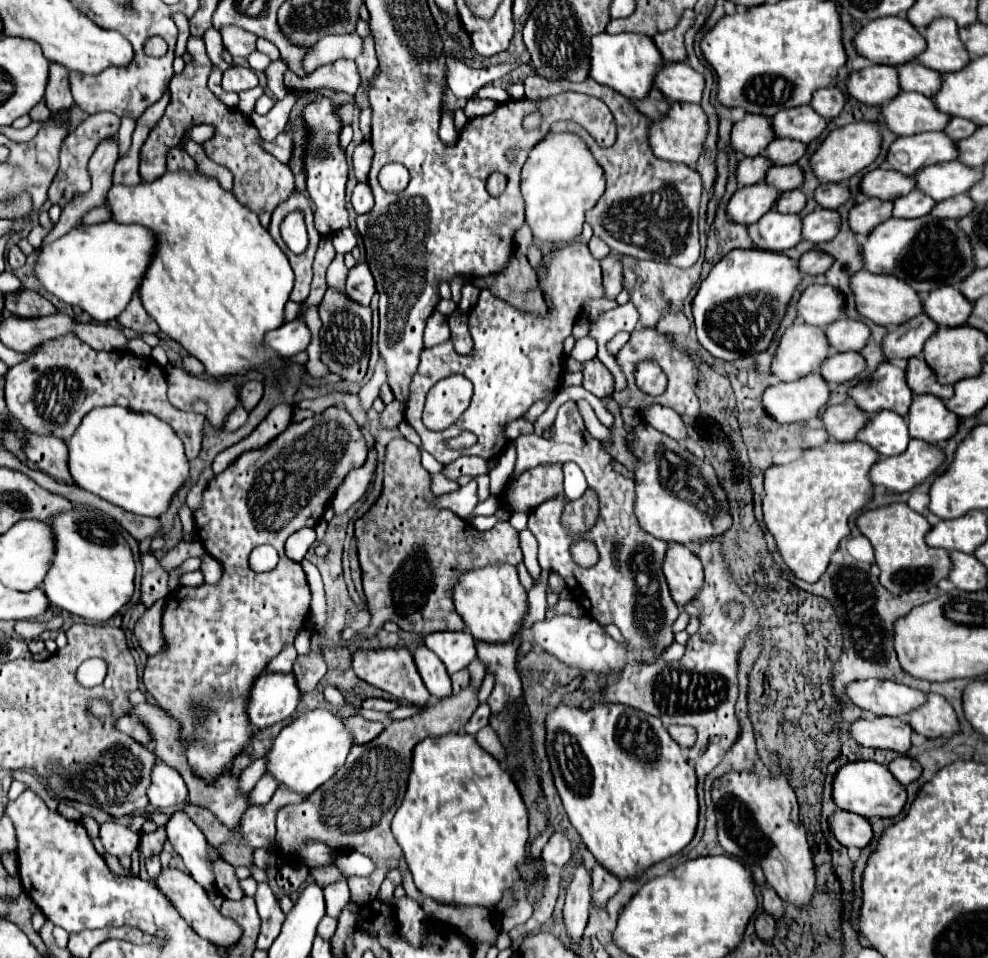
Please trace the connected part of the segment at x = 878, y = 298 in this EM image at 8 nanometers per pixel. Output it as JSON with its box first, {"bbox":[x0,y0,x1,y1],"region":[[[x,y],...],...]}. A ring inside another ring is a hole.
{"bbox":[851,271,923,327],"region":[[[859,271],[851,277],[851,289],[855,293],[855,303],[857,303],[857,311],[871,319],[877,325],[883,327],[891,327],[891,325],[901,325],[917,315],[923,313],[923,303],[921,297],[915,289],[911,289],[905,281],[897,279],[897,277],[885,277],[885,275],[873,275],[869,271]]]}

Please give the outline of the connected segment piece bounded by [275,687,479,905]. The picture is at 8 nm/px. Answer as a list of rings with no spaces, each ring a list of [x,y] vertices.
[[[467,687],[449,699],[435,701],[417,717],[393,721],[369,745],[355,745],[345,767],[313,791],[307,801],[281,807],[276,815],[275,837],[279,853],[287,859],[297,859],[301,845],[307,841],[321,841],[333,851],[357,851],[367,855],[375,863],[375,871],[367,877],[353,877],[353,901],[361,905],[373,903],[385,875],[397,869],[403,859],[403,851],[391,833],[391,819],[407,791],[413,747],[425,737],[463,733],[465,723],[477,707],[477,689]]]

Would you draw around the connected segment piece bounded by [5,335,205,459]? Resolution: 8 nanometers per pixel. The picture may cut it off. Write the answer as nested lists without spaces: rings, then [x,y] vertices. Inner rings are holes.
[[[73,335],[45,341],[37,353],[5,373],[5,401],[9,415],[29,433],[55,435],[69,441],[81,417],[101,405],[123,405],[131,411],[153,413],[169,423],[185,445],[185,455],[195,459],[201,451],[205,417],[173,409],[167,401],[167,377],[153,359],[137,359],[127,351],[93,351]]]

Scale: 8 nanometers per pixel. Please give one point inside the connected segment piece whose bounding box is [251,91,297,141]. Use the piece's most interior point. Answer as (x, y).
(270, 125)

